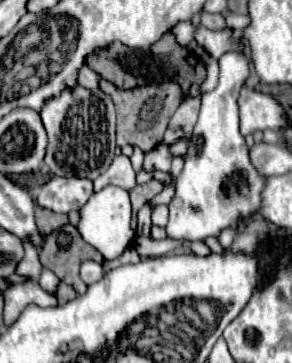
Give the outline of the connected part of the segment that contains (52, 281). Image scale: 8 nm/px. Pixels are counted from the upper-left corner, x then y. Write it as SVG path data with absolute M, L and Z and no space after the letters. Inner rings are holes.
M43 269L40 276L40 286L50 293L55 293L60 279L50 270Z

